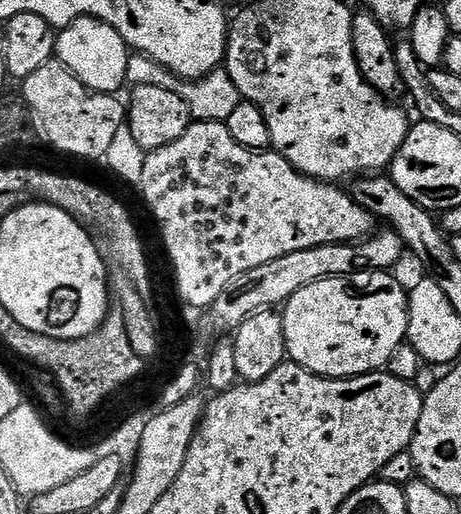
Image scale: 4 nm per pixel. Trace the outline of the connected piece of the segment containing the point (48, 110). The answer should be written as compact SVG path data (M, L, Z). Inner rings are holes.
M53 62L34 70L30 78L22 81L22 95L32 107L35 123L44 136L60 152L68 156L81 156L84 160L107 157L114 134L126 124L126 108L116 101L115 95L91 92L65 64Z

